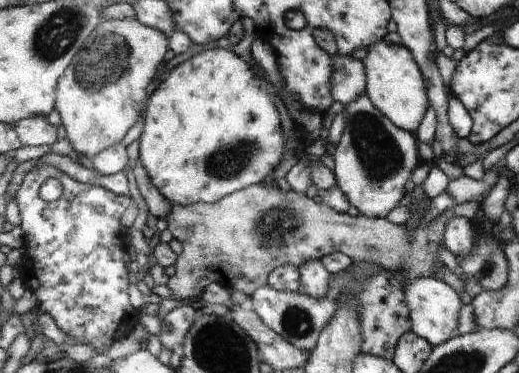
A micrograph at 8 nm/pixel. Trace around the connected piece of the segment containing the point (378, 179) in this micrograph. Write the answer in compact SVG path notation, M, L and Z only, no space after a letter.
M367 95L355 100L354 103L347 104L344 110L345 128L343 128L340 142L336 144L335 152L332 153L335 162L335 168L332 171L338 180L339 188L361 215L387 219L392 215L397 202L403 198L403 188L405 188L403 184L407 182L409 174L422 162L418 152L418 139L416 134L399 128L389 118L383 116Z

